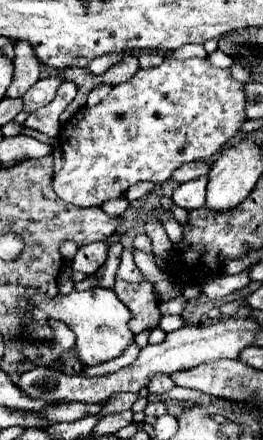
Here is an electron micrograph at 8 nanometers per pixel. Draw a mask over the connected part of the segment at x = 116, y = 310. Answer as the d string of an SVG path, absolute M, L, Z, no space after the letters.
M92 288L84 292L72 290L68 296L56 296L48 298L42 292L34 294L34 320L24 326L24 338L22 340L48 340L52 338L52 328L48 326L48 320L60 320L66 322L66 326L76 334L76 350L84 366L94 366L98 362L106 362L110 358L120 356L132 342L134 332L128 328L128 320L132 318L130 310L112 294L112 290L106 288Z

